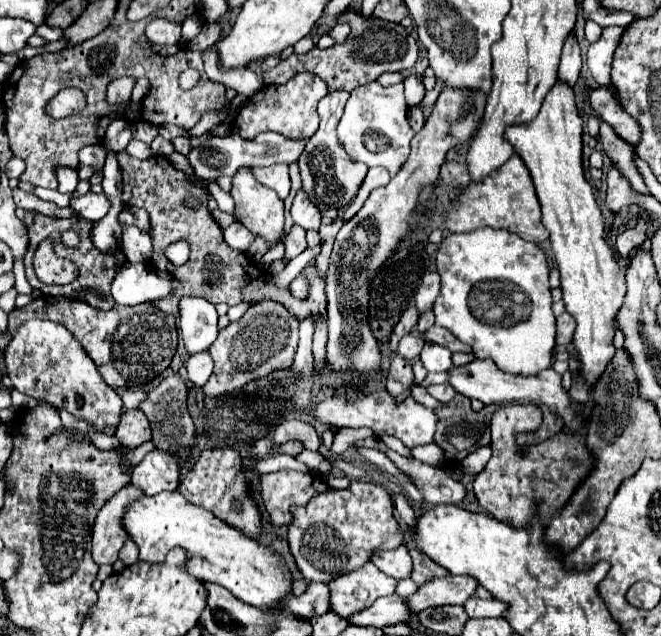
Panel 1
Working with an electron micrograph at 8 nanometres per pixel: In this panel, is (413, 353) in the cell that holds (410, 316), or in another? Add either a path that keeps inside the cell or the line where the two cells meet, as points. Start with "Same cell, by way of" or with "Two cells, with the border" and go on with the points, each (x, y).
Two cells, with the border (396, 352), (396, 350), (398, 349), (399, 341), (403, 337), (405, 337), (405, 335), (409, 335), (409, 333), (416, 332)

